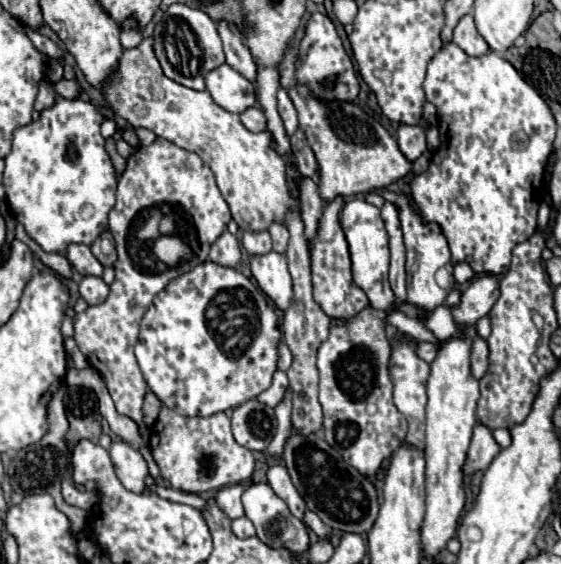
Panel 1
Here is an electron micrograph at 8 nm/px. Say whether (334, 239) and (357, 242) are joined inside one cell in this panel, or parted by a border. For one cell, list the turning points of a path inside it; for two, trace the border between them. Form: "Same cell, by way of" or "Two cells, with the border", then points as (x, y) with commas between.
Two cells, with the border (346, 198), (344, 207), (339, 215), (339, 221), (348, 241), (353, 283), (360, 290), (364, 291), (364, 294), (368, 297), (369, 305)

